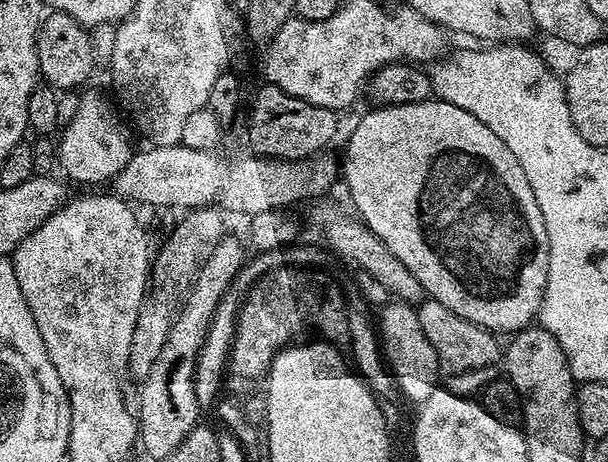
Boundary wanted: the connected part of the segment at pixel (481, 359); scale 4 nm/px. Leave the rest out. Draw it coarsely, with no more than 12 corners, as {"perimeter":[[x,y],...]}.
{"perimeter":[[429,297],[416,310],[445,390],[474,397],[504,347]]}

